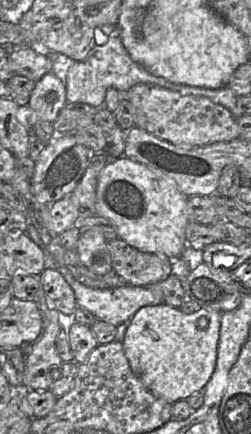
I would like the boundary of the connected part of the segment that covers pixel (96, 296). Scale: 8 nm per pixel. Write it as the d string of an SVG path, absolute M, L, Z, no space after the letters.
M46 251L45 265L46 268L56 269L62 274L74 291L77 307L87 309L95 316L96 319L107 322L115 327L126 321L131 321L135 313L144 306L159 305L164 303L163 299L159 295L156 295L151 289L146 287L138 287L127 284L112 289L88 287L76 280L65 266L59 265L53 256Z

